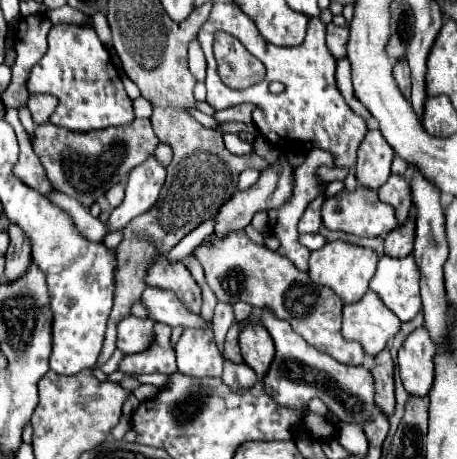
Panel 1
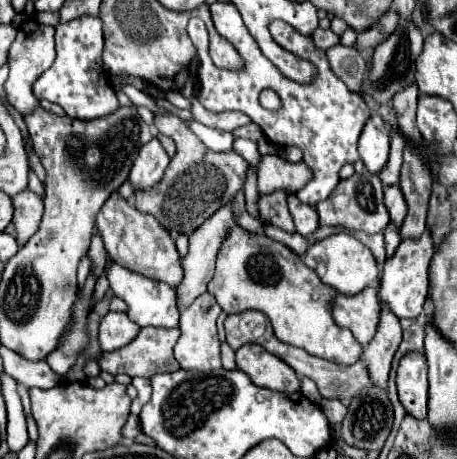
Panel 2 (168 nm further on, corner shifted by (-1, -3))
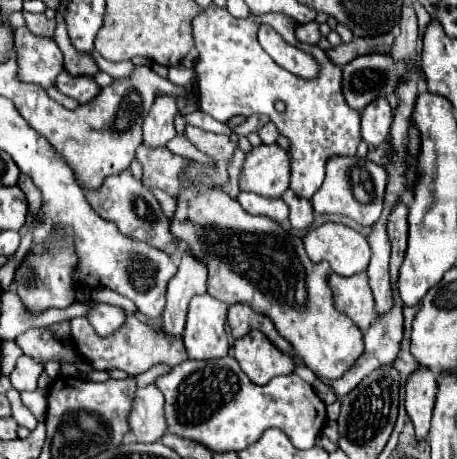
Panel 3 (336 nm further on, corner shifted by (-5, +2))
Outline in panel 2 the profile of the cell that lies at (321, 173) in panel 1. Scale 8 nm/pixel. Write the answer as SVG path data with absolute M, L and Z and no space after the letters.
M275 154L263 156L257 170L257 184L261 194L271 194L279 188L297 192L301 186L305 186L305 182L309 182L309 178L313 178L313 172L303 166L303 162L291 164Z

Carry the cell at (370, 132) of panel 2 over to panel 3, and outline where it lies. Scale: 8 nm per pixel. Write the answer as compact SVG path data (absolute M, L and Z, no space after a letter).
M379 97L377 101L371 101L361 111L361 137L367 145L379 147L389 137L393 121L393 111L389 107L389 101L385 97Z

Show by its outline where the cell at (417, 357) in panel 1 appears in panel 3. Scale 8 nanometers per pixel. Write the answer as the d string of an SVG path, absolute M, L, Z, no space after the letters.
M417 369L405 387L407 415L415 425L417 439L427 439L437 395L437 377L429 369Z

